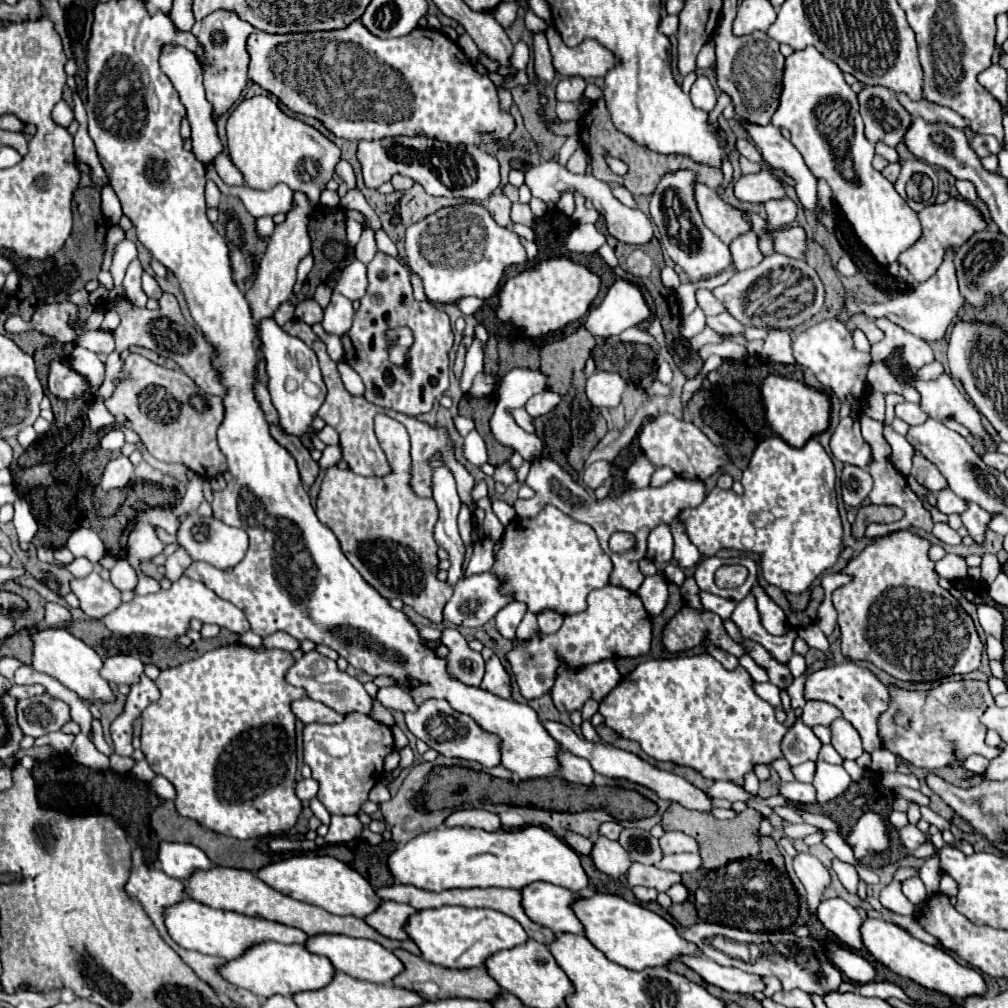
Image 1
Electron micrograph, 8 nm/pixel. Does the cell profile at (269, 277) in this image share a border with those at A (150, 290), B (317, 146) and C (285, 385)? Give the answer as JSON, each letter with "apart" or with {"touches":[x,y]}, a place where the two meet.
{"A":"apart","B":{"touches":[307,195]},"C":{"touches":[263,318]}}

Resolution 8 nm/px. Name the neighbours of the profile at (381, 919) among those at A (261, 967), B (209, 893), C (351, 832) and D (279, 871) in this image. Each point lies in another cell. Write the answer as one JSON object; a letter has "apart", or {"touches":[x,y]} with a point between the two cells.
{"A":"apart","B":{"touches":[381,934]},"C":"apart","D":{"touches":[373,910]}}

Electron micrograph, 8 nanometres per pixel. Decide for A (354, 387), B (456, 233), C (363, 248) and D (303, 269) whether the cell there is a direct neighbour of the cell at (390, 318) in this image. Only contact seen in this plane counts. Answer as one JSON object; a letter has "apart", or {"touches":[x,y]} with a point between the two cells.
{"A":{"touches":[357,374]},"B":{"touches":[434,303]},"C":{"touches":[371,258]},"D":"apart"}

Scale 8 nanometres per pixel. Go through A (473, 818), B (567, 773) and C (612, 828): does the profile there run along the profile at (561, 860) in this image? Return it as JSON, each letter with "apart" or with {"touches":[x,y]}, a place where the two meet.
{"A":{"touches":[472,827]},"B":"apart","C":"apart"}

